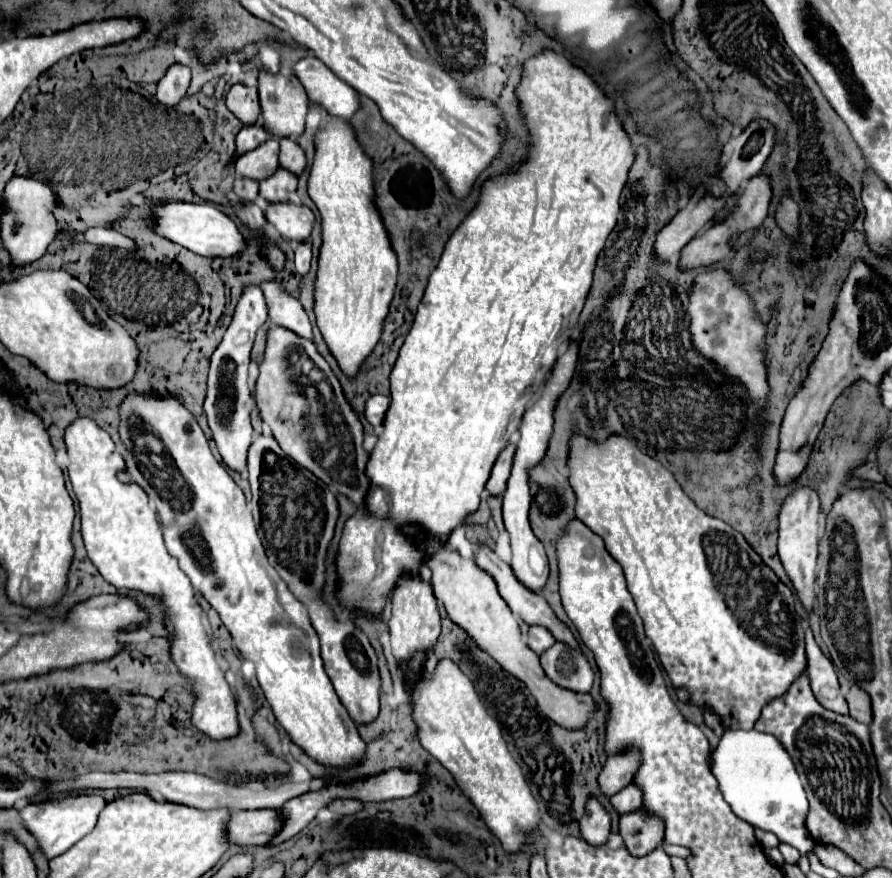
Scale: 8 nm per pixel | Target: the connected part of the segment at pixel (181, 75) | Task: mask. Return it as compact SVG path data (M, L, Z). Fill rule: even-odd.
M172 64L166 76L158 82L156 98L164 106L176 106L190 86L190 68L184 64Z

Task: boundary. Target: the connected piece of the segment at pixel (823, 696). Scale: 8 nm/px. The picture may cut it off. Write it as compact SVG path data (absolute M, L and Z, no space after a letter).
M810 632L806 636L806 654L808 654L808 676L816 700L826 710L832 710L836 714L848 714L848 704L844 700L844 694L840 692L838 674L832 662L818 648Z

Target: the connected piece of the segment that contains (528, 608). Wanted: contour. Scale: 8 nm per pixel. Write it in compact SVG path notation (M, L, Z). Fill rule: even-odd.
M482 546L480 552L476 554L476 562L478 562L478 566L480 566L484 572L488 572L488 574L496 580L496 586L498 586L500 596L506 600L506 604L510 606L510 610L512 610L514 614L518 614L526 624L540 624L540 626L546 626L546 628L552 632L552 636L554 636L556 640L564 640L564 642L568 642L570 646L576 646L576 648L578 648L578 644L576 644L576 640L574 640L570 628L568 628L566 624L562 624L562 622L556 618L556 614L550 610L550 606L544 602L544 598L542 598L540 594L534 594L530 588L526 588L526 586L514 576L510 564L502 562L502 560L500 560L490 548L486 548L486 546Z

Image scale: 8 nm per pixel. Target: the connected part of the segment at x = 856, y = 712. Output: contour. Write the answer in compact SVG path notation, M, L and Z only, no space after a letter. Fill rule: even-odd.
M852 686L846 694L846 700L850 704L850 716L862 724L872 722L872 700L868 692L864 692L860 686Z

